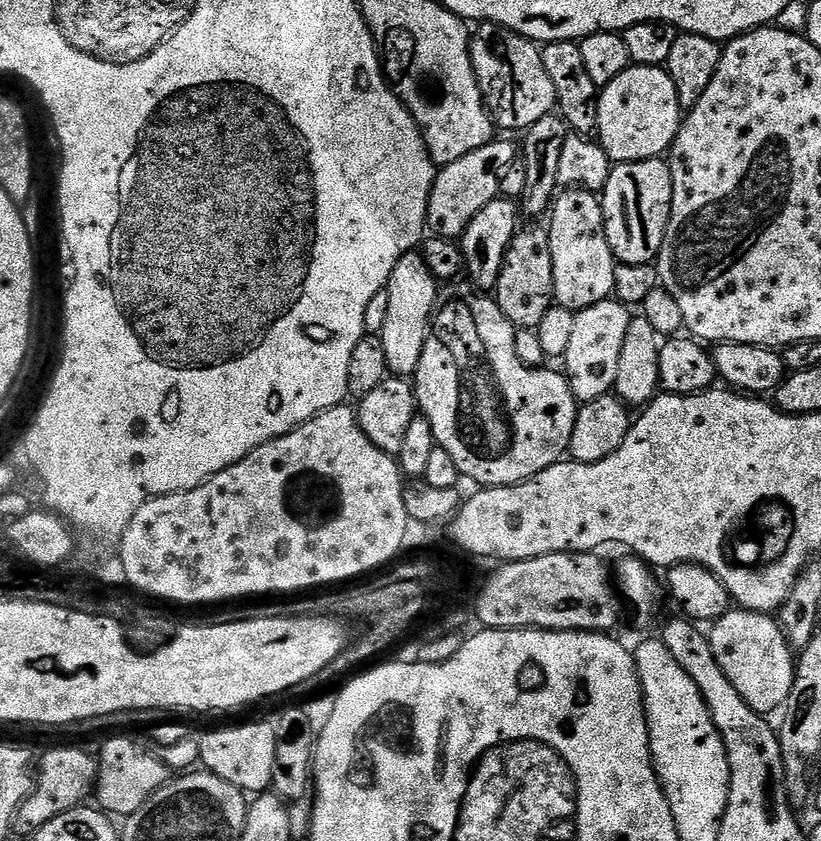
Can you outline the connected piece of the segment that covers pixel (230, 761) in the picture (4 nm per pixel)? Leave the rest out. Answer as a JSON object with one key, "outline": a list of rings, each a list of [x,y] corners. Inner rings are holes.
{"outline":[[[240,724],[237,728],[220,728],[199,737],[200,764],[218,778],[226,778],[230,786],[238,786],[245,794],[259,794],[271,789],[276,757],[276,729],[269,724]]]}

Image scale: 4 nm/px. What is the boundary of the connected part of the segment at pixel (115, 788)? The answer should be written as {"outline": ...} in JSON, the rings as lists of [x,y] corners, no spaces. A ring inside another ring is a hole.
{"outline":[[[122,734],[109,735],[109,740],[98,751],[98,767],[94,772],[94,800],[96,796],[95,803],[105,813],[127,818],[134,815],[162,785],[168,783],[170,770],[157,753],[155,756],[142,745],[135,744],[130,737],[118,735]]]}

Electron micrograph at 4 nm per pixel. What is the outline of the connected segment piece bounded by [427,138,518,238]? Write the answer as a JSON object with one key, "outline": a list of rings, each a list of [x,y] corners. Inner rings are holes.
{"outline":[[[494,138],[478,150],[470,150],[458,162],[443,165],[437,171],[436,181],[428,199],[427,227],[437,236],[463,237],[466,226],[490,201],[500,196],[500,176],[518,158],[518,148],[508,140]]]}

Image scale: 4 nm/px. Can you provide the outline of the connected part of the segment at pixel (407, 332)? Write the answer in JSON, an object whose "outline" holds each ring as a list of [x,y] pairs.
{"outline":[[[413,250],[398,258],[398,266],[394,266],[386,289],[390,298],[390,307],[386,310],[386,326],[378,333],[382,346],[386,346],[386,366],[393,377],[415,377],[438,308],[436,288],[438,281],[434,274],[430,274],[419,251]]]}

